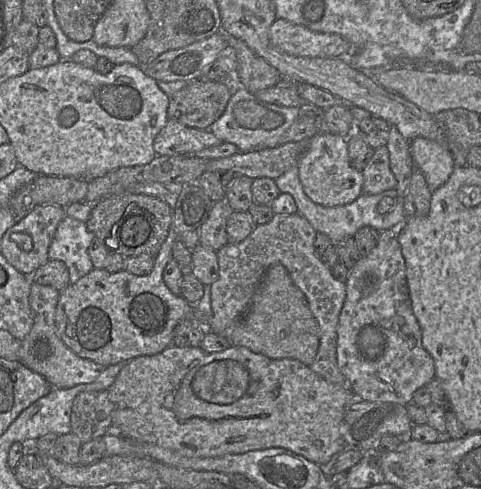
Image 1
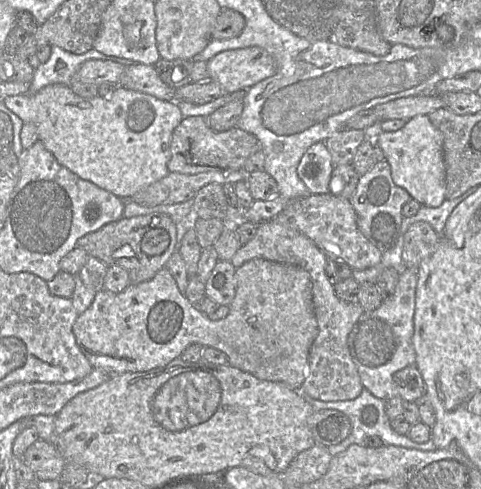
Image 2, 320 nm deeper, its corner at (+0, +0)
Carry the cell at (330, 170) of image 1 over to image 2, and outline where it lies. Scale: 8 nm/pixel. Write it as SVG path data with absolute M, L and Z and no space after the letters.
M325 142L311 145L303 154L297 175L312 195L329 193L329 181L333 171L333 162Z

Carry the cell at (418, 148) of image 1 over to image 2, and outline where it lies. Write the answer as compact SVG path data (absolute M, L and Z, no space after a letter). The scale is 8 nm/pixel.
M417 115L406 122L405 126L394 132L381 132L376 141L389 163L394 183L405 189L412 199L421 205L439 207L446 199L446 171L443 155L443 134L430 121L428 115Z

